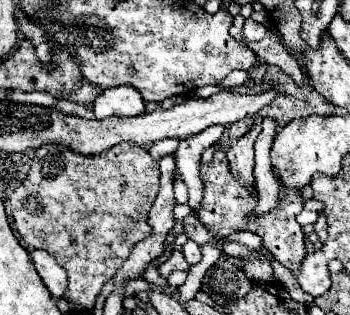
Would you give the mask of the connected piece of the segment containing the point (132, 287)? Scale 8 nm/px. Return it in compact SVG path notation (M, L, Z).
M139 278L139 279L133 279L129 280L125 285L125 298L131 296L132 294L135 294L138 291L147 291L151 289L151 284L146 282L145 280Z

